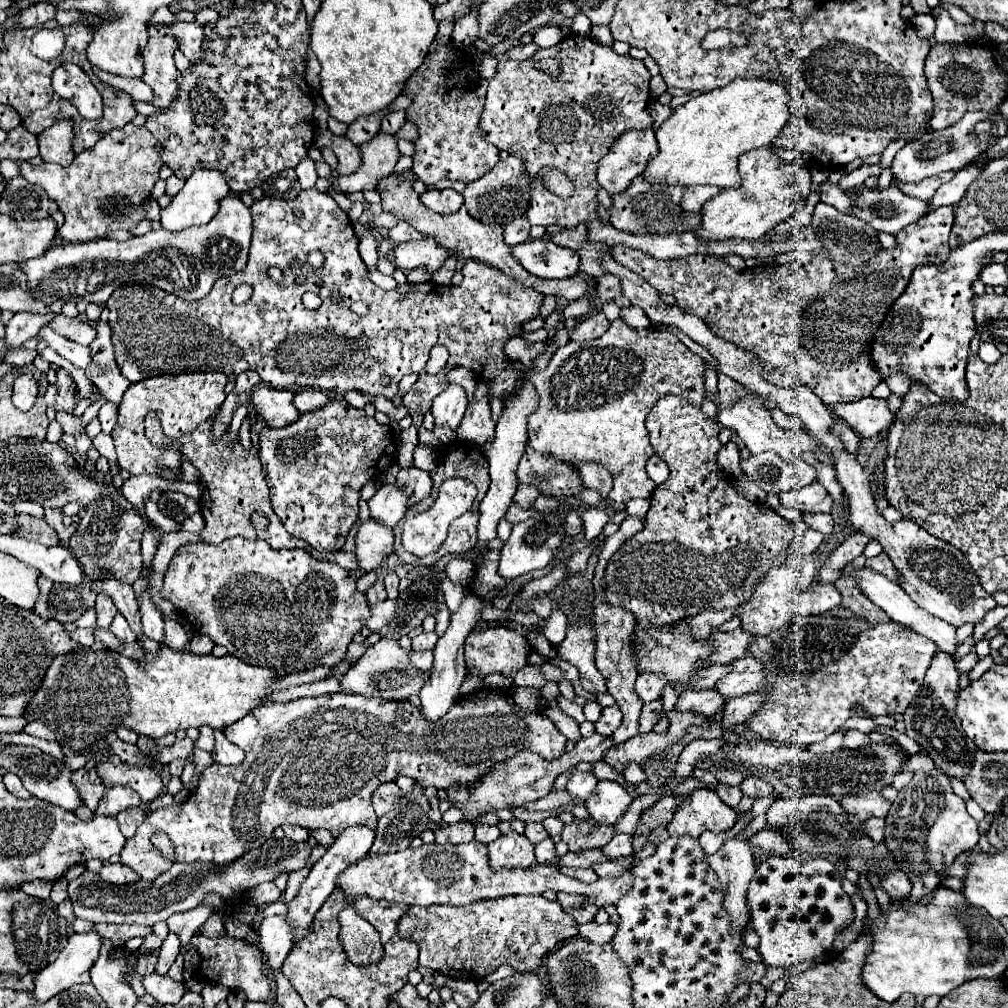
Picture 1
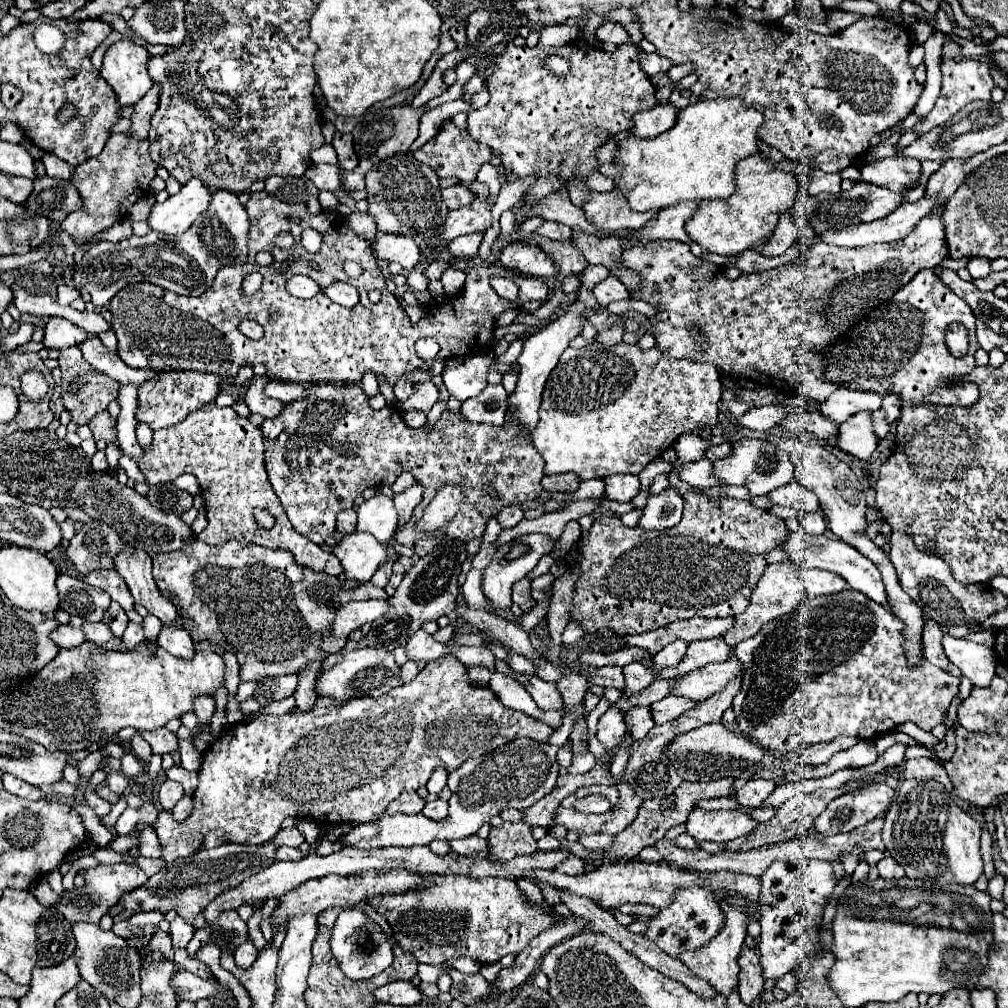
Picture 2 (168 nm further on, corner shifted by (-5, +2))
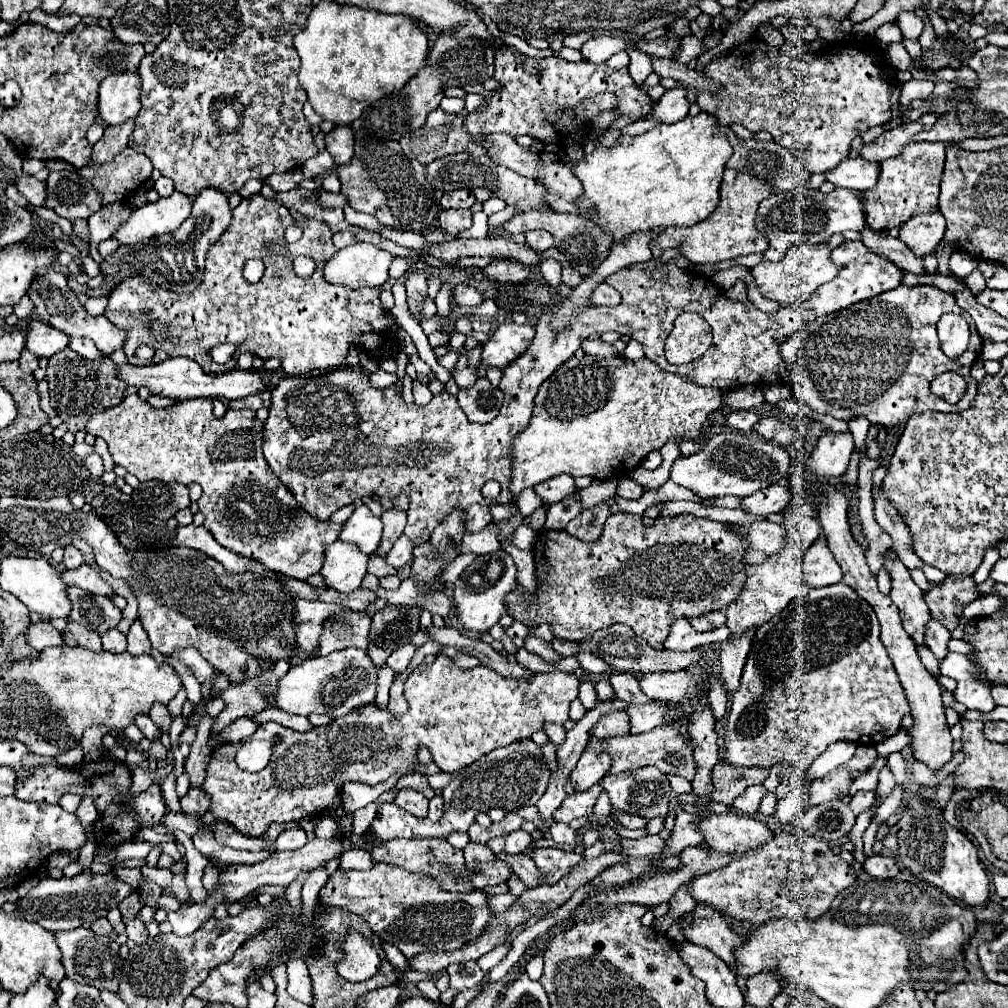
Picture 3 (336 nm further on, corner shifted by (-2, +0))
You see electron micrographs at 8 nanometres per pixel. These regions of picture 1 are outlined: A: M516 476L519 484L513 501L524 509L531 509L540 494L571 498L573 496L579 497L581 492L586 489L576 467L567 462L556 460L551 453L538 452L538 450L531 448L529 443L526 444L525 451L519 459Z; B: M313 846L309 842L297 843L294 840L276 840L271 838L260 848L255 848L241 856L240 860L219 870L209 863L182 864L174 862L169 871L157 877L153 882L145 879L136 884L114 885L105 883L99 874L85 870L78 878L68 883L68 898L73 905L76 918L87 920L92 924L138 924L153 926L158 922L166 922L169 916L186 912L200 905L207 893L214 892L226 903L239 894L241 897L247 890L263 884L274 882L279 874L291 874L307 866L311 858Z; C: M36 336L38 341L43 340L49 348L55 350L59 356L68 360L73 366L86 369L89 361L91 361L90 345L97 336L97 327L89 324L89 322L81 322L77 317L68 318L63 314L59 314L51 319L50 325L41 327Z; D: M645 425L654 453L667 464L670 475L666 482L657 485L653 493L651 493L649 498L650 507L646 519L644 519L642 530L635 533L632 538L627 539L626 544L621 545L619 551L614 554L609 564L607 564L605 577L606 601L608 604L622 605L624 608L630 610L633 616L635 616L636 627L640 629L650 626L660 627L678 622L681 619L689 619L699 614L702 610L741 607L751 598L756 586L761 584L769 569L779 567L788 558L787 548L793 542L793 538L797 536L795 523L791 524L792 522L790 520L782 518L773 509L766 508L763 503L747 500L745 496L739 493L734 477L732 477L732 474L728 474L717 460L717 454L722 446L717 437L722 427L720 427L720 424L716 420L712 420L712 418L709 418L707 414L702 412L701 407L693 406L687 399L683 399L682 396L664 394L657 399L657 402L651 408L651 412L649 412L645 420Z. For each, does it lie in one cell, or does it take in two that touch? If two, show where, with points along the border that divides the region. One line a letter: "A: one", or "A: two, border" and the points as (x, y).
A: two, border (519, 483), (533, 482), (542, 493)
B: one
C: two, border (50, 325), (56, 333), (82, 345), (89, 346)
D: one

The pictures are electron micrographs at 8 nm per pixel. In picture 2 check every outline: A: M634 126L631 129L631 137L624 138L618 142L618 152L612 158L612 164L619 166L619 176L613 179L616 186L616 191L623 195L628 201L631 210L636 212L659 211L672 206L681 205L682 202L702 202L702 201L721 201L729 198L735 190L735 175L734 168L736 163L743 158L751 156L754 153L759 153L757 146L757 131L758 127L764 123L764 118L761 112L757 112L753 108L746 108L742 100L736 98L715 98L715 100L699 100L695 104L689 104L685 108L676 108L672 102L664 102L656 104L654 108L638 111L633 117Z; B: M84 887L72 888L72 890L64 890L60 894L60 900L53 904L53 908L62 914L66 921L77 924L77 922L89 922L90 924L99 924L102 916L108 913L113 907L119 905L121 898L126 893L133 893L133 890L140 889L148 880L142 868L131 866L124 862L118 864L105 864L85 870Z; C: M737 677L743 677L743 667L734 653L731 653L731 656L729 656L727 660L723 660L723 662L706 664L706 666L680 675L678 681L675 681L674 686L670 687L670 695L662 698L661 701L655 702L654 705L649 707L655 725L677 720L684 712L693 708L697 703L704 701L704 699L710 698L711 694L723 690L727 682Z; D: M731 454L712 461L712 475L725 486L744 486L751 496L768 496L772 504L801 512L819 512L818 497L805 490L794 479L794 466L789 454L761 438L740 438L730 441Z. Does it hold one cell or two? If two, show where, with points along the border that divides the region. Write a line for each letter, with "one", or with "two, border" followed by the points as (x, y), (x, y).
A: two, border (681, 109), (677, 113), (673, 125), (661, 133), (653, 137), (631, 135)
B: one
C: two, border (670, 695), (686, 697), (696, 703)
D: two, border (793, 479), (778, 487), (764, 494)

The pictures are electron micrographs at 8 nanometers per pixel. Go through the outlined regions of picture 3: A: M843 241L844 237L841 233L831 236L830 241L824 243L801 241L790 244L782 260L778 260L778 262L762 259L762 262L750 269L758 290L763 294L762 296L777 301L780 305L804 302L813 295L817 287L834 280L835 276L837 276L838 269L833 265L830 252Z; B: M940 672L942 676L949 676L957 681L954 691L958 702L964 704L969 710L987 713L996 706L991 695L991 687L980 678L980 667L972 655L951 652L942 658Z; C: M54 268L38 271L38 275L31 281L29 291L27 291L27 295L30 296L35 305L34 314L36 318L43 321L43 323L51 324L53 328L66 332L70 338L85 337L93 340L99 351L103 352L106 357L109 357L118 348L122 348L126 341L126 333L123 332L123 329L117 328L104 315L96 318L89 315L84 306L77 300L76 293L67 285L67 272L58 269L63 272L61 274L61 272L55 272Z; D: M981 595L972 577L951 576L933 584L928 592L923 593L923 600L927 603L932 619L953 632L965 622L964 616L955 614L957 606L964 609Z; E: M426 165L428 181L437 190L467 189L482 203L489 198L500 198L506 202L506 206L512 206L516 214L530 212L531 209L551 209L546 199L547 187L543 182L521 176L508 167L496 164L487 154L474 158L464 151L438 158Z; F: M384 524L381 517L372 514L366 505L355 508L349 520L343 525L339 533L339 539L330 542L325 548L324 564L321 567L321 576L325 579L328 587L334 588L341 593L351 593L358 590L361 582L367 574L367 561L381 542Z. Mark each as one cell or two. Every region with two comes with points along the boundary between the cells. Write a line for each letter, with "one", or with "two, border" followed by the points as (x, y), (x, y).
A: one
B: one
C: one
D: one
E: one
F: two, border (339, 539), (354, 543), (368, 555)

